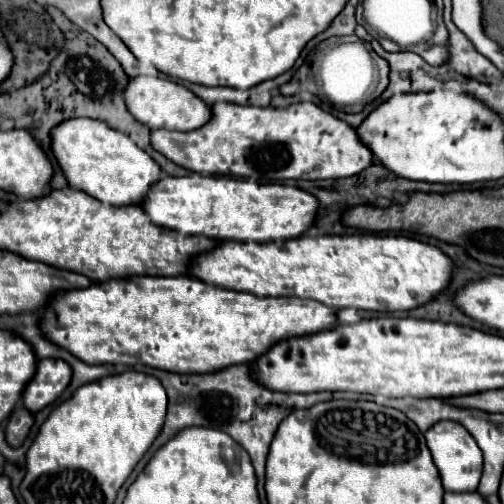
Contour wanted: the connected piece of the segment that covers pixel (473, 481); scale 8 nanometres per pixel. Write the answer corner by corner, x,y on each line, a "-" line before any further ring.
441,420
425,432
425,440
427,440
427,448
431,450
433,462
439,470
445,492
475,492
481,478
483,456
473,436
461,424
451,420

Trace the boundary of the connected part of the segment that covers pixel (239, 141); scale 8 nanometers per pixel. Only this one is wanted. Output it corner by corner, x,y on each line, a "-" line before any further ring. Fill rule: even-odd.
215,102
211,118
191,132
151,130
151,146
177,166
205,176
237,176
253,182
325,180
355,176
373,162
371,152
357,140
355,128
313,102
287,108
259,108

